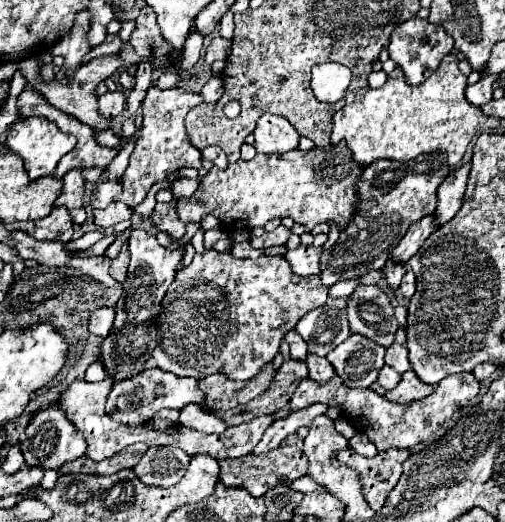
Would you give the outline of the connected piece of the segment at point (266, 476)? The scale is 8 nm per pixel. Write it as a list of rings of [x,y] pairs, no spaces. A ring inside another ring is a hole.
[[[288,435],[278,449],[268,451],[266,455],[254,455],[248,453],[242,459],[218,459],[220,463],[220,481],[228,487],[244,487],[250,495],[262,497],[266,491],[270,491],[282,477],[284,479],[296,479],[306,475],[308,461],[302,455],[302,439],[298,435]]]

